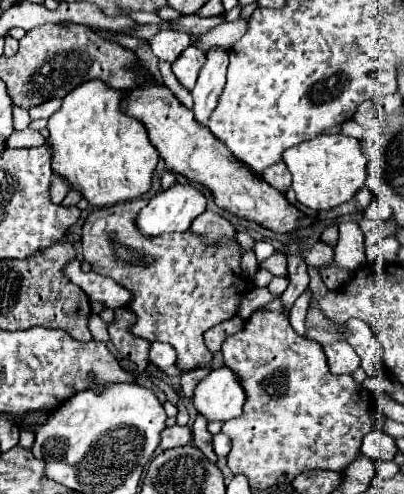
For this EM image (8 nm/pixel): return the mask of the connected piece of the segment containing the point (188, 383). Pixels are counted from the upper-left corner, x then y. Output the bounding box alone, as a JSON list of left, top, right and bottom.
[179,368,209,398]

